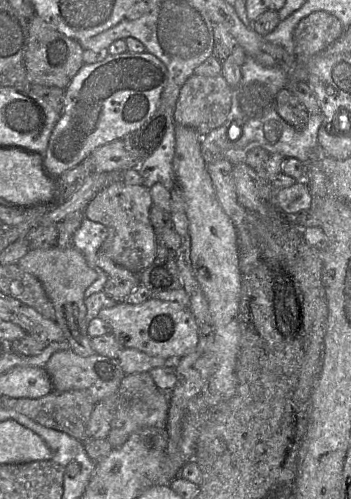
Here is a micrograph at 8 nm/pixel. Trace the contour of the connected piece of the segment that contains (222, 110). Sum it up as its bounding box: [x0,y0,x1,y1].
[175,74,231,136]

